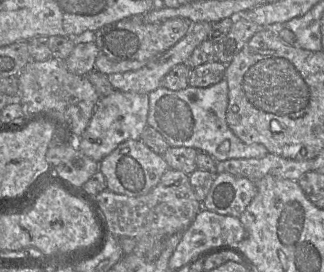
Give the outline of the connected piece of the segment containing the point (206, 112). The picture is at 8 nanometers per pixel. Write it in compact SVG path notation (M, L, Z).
M226 78L206 88L188 86L173 91L163 86L149 94L148 125L155 128L171 147L191 147L211 155L217 162L229 159L263 158L269 152L262 144L246 144L228 126Z

